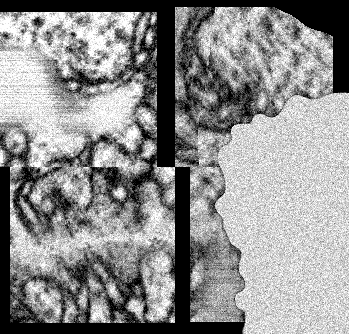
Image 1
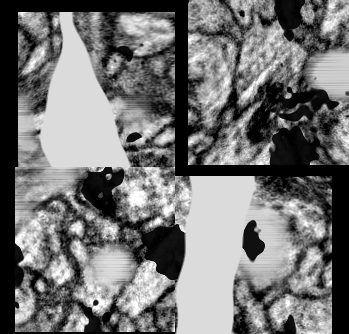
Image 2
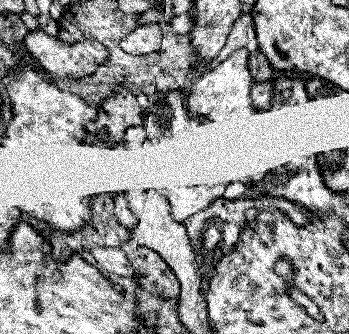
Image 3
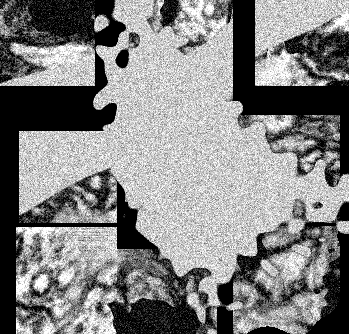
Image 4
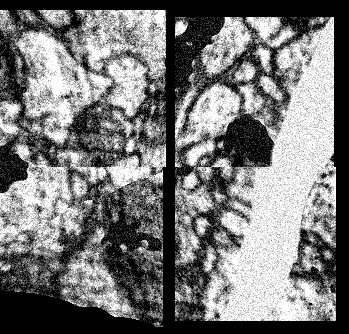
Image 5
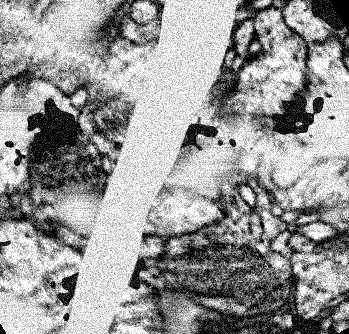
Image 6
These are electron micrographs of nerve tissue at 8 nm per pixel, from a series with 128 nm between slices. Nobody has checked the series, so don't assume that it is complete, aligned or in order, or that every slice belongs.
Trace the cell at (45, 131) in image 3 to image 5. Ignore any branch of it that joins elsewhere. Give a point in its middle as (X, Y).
(59, 88)

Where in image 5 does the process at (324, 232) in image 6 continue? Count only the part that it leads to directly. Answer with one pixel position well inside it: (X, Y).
(237, 225)

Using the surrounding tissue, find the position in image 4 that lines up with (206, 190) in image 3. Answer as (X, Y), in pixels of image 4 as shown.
(111, 192)

